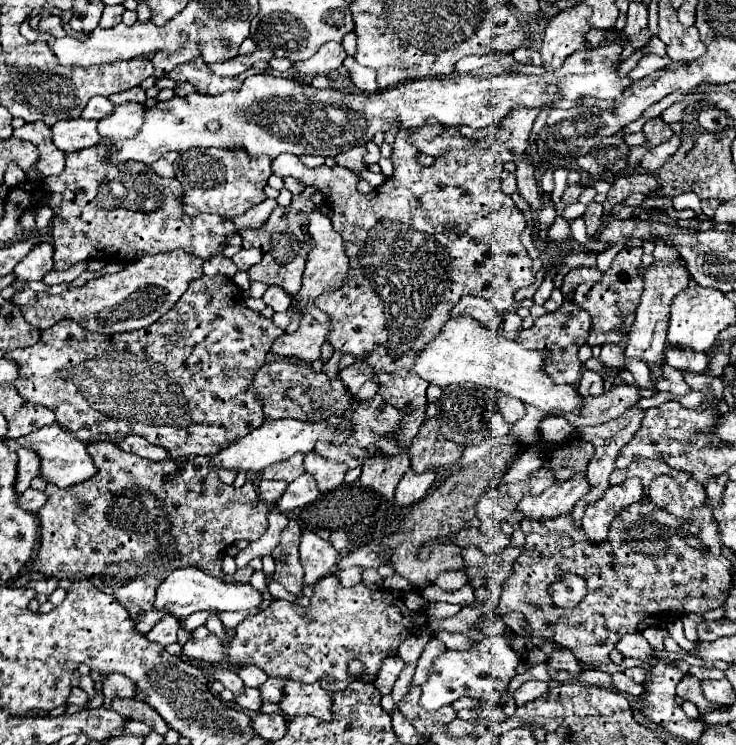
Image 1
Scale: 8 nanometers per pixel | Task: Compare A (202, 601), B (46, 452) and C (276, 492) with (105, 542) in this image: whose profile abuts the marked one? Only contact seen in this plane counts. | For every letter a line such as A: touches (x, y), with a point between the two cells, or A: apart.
A: touches (169, 573)
B: touches (82, 480)
C: touches (261, 499)

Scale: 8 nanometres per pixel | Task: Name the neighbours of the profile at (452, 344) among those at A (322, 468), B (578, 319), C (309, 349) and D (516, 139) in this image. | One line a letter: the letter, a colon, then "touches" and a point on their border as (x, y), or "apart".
A: apart
B: touches (546, 363)
C: apart
D: touches (422, 350)

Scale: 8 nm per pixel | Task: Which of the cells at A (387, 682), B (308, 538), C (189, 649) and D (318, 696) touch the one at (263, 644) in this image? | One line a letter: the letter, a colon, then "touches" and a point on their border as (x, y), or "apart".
A: touches (381, 664)
B: touches (323, 577)
C: touches (224, 654)
D: touches (312, 682)

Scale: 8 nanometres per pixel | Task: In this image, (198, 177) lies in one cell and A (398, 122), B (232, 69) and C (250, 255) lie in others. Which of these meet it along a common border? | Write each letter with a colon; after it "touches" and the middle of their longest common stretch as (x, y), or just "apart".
A: touches (229, 151)
B: apart
C: apart

